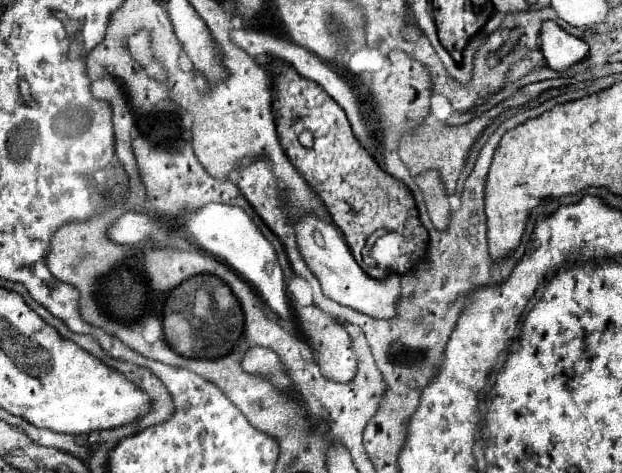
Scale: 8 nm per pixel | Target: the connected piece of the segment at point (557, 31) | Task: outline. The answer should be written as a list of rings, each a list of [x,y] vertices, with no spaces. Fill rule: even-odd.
[[[551,20],[543,24],[539,40],[541,40],[539,48],[545,56],[545,62],[553,70],[563,70],[567,66],[573,66],[575,62],[583,60],[589,52],[587,42],[583,42],[573,34],[567,34],[561,26],[557,26]]]

